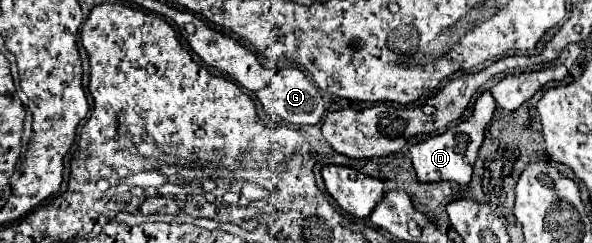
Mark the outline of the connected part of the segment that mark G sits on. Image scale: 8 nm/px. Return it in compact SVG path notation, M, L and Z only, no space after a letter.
M295 66L277 70L273 80L269 82L269 86L265 86L257 92L257 99L272 122L277 124L279 119L285 124L293 126L315 125L323 120L323 114L325 114L319 88L305 76L303 70L299 70Z

